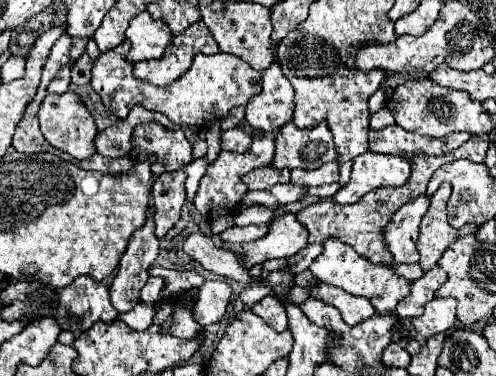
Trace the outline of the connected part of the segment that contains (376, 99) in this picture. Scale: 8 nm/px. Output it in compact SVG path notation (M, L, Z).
M378 89L369 100L370 114L374 114L379 109L386 107L385 93L382 89Z

